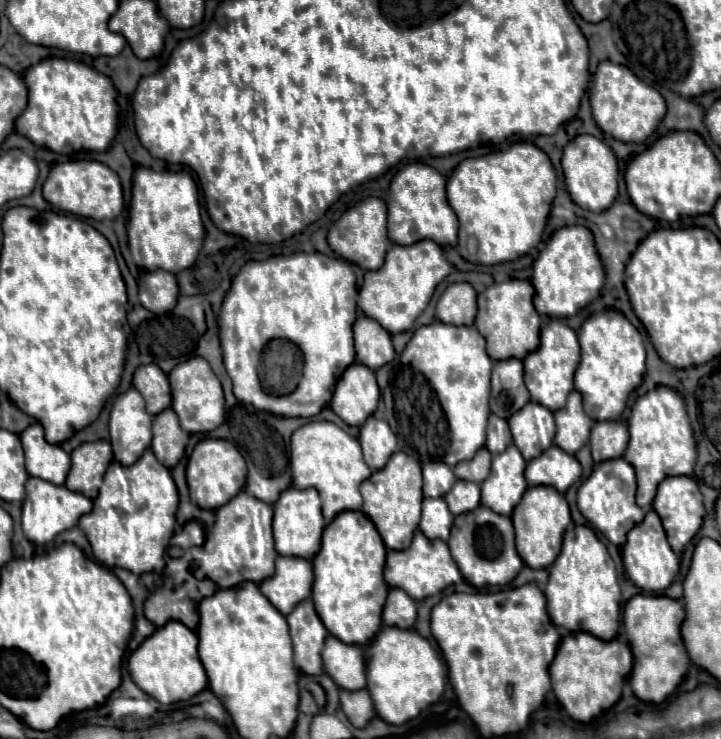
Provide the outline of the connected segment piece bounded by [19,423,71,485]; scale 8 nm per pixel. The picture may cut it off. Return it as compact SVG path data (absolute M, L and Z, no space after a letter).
M39 423L27 427L21 435L21 445L25 451L25 467L29 475L37 479L47 479L49 483L63 485L67 471L71 467L69 455L59 447L45 441L43 427Z

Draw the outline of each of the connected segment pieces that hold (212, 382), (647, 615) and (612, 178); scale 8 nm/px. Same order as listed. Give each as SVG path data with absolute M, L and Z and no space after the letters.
M193 357L185 363L179 363L169 373L171 395L173 395L173 411L179 417L183 431L187 433L209 433L217 429L225 419L225 397L217 375L211 371L209 363L203 357Z
M635 595L631 601L627 601L623 609L623 623L635 659L629 683L637 699L645 703L661 703L673 693L673 689L688 672L689 657L681 641L683 619L683 603L665 595Z
M577 135L573 141L567 143L561 159L563 171L565 171L565 185L571 195L571 199L587 211L605 211L613 205L617 197L617 179L619 179L619 167L613 151L599 141L593 135Z

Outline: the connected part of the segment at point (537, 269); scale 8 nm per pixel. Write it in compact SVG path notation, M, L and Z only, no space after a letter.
M581 225L557 229L533 263L531 283L535 287L535 309L539 315L553 319L567 319L597 299L605 285L605 269L597 255L591 231Z

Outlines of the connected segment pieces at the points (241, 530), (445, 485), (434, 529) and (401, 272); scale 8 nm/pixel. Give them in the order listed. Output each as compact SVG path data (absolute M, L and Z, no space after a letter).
M245 491L235 495L227 505L215 511L215 523L206 529L203 547L198 548L189 558L194 576L205 579L207 575L219 589L229 589L243 581L261 583L267 579L267 575L273 575L277 551L273 547L271 521L271 505L255 499L253 495L247 495Z
M427 463L423 465L423 495L425 497L443 497L455 483L453 469L445 463Z
M423 499L423 515L419 529L429 539L449 539L449 531L453 525L453 515L447 509L447 503L443 499Z
M419 241L409 247L393 245L387 251L385 263L377 271L367 271L363 287L359 291L359 309L375 319L391 335L405 333L413 327L415 319L427 307L435 287L451 273L449 261L443 257L441 247L435 241Z

